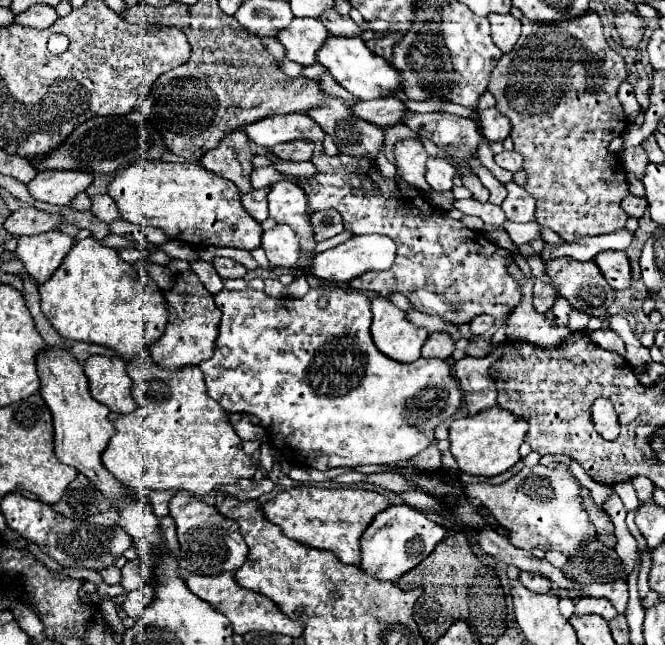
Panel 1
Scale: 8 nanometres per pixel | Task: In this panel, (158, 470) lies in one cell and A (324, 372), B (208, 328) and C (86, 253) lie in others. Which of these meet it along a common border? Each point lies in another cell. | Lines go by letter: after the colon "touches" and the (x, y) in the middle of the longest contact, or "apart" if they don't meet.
A: touches (207, 391)
B: touches (168, 368)
C: touches (135, 355)

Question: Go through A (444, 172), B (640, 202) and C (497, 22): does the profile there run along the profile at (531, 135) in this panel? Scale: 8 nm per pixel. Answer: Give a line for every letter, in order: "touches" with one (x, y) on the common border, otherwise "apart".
A: apart
B: touches (623, 207)
C: touches (517, 39)

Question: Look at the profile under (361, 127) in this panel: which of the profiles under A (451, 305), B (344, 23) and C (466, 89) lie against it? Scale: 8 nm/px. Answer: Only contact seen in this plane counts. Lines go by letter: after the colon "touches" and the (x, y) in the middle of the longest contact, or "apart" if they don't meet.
A: touches (357, 157)
B: apart
C: apart

